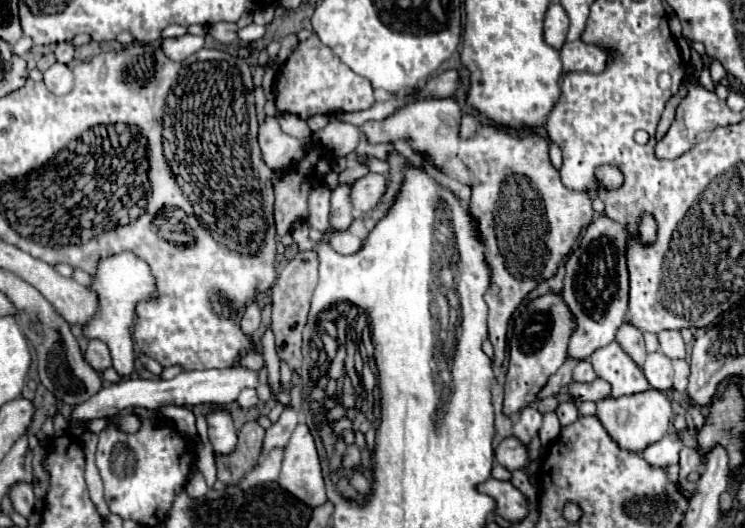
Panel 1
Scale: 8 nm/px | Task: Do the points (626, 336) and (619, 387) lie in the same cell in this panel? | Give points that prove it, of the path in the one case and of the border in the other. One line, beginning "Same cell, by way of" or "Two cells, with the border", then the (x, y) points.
Two cells, with the border (615, 340), (617, 340), (621, 349), (642, 368)

